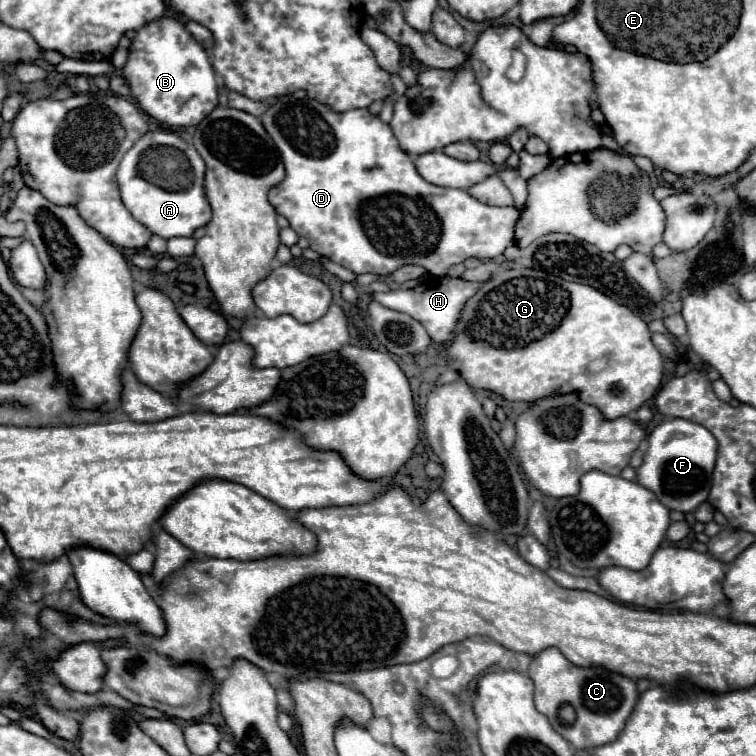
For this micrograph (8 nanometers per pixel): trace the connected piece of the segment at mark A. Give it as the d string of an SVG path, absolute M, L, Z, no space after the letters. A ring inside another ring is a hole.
M147 132L123 156L117 182L121 200L131 216L161 238L193 236L193 232L211 220L211 208L205 200L205 162L181 136L173 132Z

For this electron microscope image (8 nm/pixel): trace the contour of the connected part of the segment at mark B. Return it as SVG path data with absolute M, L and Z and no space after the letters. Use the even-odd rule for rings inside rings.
M161 16L137 30L123 66L123 78L139 108L167 126L197 126L217 106L215 70L201 44L173 16Z

